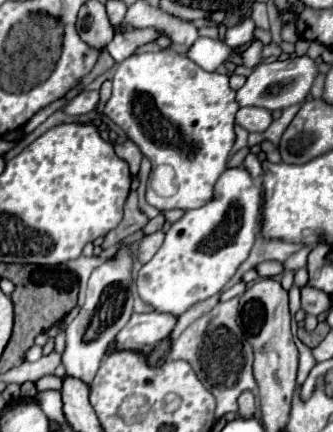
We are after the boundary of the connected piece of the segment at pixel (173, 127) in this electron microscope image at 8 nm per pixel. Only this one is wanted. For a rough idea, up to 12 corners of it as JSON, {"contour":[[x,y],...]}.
{"contour":[[174,49],[138,53],[104,107],[198,209],[234,145],[236,91]]}

